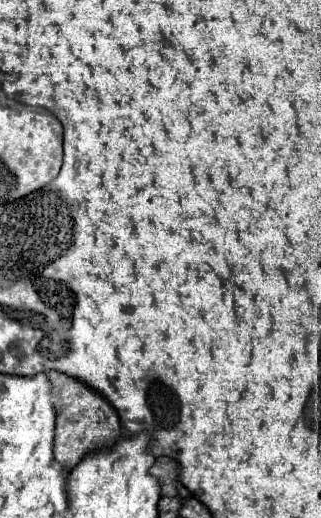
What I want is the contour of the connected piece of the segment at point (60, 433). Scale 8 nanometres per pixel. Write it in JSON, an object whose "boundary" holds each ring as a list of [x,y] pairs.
{"boundary":[[[48,371],[46,375],[56,391],[56,397],[54,397],[54,407],[56,407],[54,463],[58,467],[64,467],[66,471],[72,471],[72,467],[78,465],[78,461],[86,457],[88,453],[94,453],[98,449],[112,447],[114,443],[118,443],[118,439],[122,437],[120,419],[114,407],[102,395],[98,395],[84,383],[58,371]]]}

